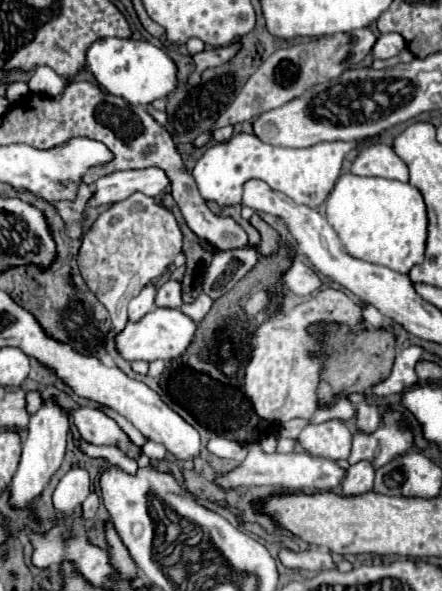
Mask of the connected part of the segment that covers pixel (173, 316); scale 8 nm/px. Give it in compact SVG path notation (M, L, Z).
M155 308L153 312L145 314L139 322L127 322L127 328L117 334L117 350L125 360L145 360L145 362L171 362L173 358L181 356L193 336L197 332L197 322L193 322L187 314L181 310L171 310L171 308Z

